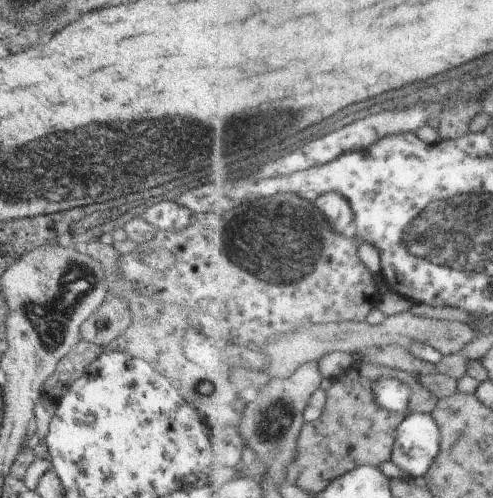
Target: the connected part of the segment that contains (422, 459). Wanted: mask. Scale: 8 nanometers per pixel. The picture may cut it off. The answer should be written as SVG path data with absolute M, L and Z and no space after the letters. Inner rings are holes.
M408 414L398 431L392 460L408 475L426 480L443 445L444 434L435 414Z

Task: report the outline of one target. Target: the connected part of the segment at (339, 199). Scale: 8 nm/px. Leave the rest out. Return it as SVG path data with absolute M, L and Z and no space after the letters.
M331 192L322 195L316 204L326 211L331 225L342 235L354 231L355 212L352 203L343 194Z

